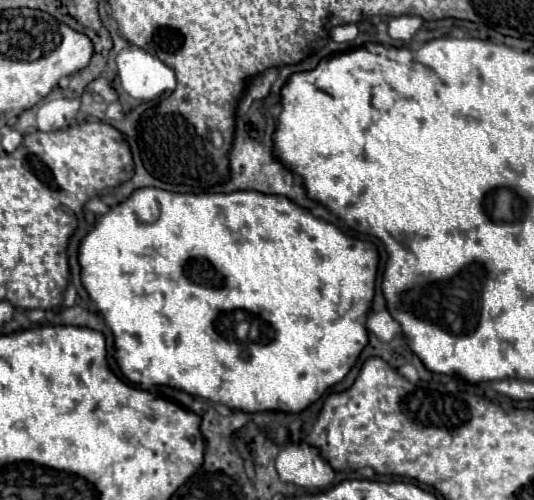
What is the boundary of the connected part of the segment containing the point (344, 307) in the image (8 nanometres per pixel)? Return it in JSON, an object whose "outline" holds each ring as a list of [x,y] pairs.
{"outline":[[[143,187],[135,191],[127,201],[119,203],[109,213],[97,219],[95,229],[79,245],[79,263],[81,281],[91,301],[97,305],[105,323],[115,335],[119,367],[131,383],[141,387],[167,385],[245,413],[301,413],[309,405],[313,405],[329,387],[345,379],[345,375],[355,367],[361,351],[369,343],[367,315],[375,297],[375,279],[379,267],[377,247],[371,241],[361,241],[345,235],[335,225],[311,215],[307,209],[297,207],[297,203],[281,195],[261,195],[257,191],[235,191],[227,195],[183,195],[155,187]]]}

